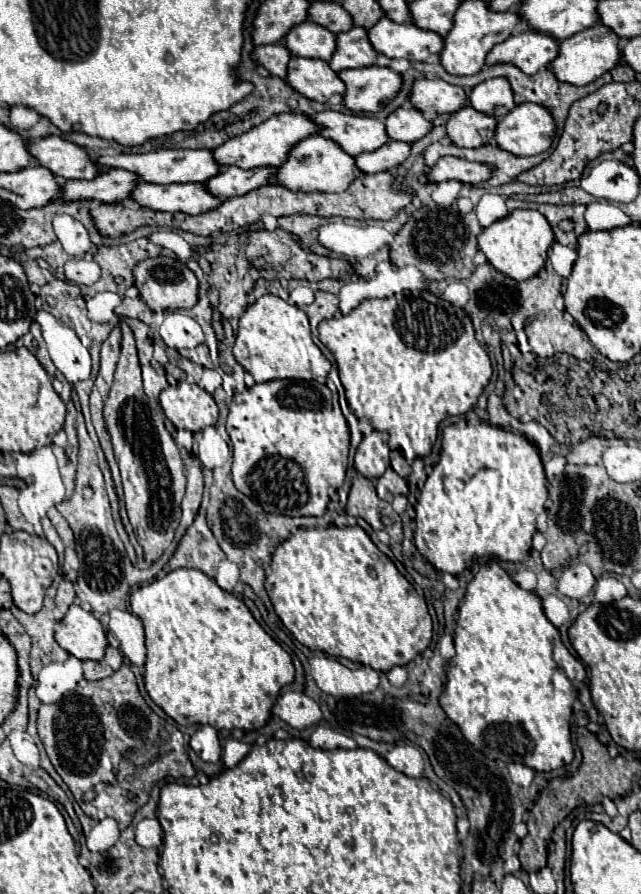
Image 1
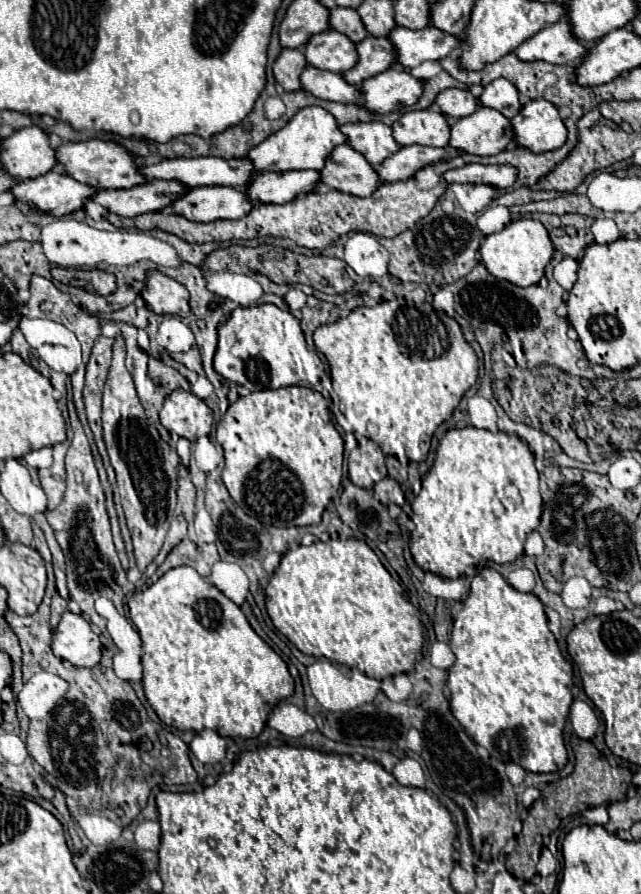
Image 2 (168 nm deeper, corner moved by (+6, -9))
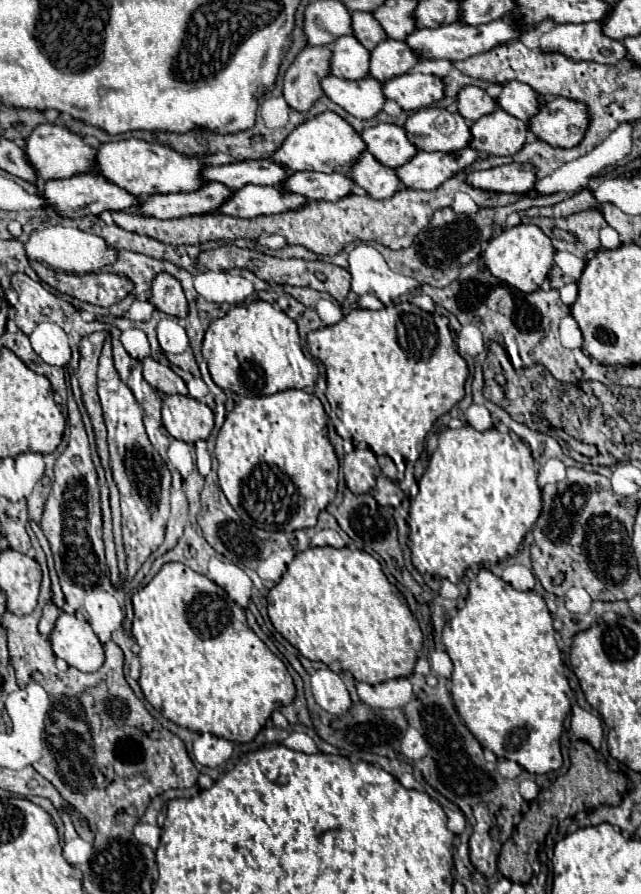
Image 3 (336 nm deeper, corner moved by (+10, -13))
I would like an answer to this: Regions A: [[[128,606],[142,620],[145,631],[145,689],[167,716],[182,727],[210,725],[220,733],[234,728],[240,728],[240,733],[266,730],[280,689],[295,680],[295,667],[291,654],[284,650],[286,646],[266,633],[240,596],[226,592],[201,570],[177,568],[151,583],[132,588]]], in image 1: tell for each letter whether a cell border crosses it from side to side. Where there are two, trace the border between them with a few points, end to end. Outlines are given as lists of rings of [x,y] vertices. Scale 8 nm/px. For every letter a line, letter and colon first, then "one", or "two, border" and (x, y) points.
A: one

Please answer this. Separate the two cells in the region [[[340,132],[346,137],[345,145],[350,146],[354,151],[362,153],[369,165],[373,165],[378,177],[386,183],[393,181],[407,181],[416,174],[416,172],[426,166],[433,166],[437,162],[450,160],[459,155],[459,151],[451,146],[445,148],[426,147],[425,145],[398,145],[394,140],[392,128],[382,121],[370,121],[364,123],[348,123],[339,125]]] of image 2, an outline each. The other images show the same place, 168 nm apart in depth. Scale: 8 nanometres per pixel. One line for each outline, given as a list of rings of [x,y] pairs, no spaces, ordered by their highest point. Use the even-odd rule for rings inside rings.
[[[379,120],[348,123],[339,125],[339,128],[346,137],[345,145],[362,153],[373,167],[382,164],[382,161],[393,156],[401,147],[394,140],[392,128]]]
[[[425,145],[401,146],[393,156],[375,167],[376,174],[386,183],[407,181],[416,172],[437,162],[450,160],[459,155],[459,151],[451,146],[445,148],[426,147]]]

